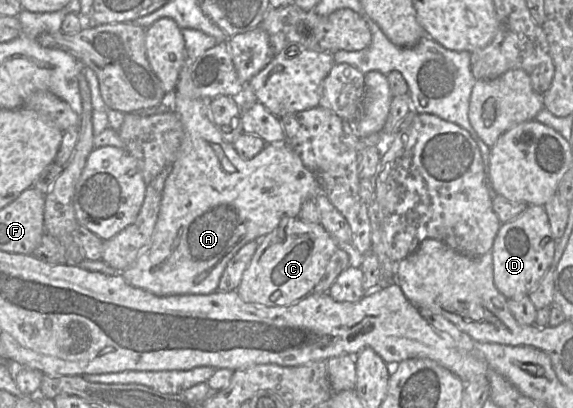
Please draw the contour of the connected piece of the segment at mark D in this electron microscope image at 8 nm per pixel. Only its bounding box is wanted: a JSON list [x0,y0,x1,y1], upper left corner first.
[491,205,556,299]

